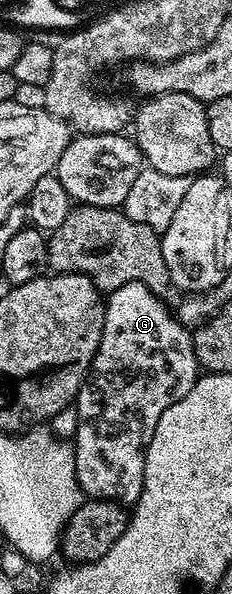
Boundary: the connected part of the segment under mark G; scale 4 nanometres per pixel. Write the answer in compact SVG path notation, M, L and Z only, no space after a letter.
M126 283L106 296L101 345L74 402L79 418L73 438L75 472L79 488L87 499L107 499L111 503L124 505L134 505L138 501L143 492L145 457L153 429L157 429L161 413L165 413L173 401L181 401L181 397L193 389L201 374L192 332L179 322L172 308L170 311L163 302L144 283Z

